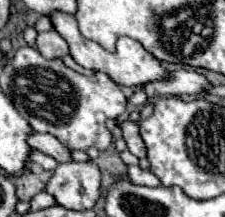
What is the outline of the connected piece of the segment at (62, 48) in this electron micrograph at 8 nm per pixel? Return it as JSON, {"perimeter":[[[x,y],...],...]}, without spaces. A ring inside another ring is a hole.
{"perimeter":[[[56,31],[38,33],[36,49],[38,49],[46,59],[58,59],[58,57],[64,57],[64,55],[70,53],[68,43],[66,43]]]}

